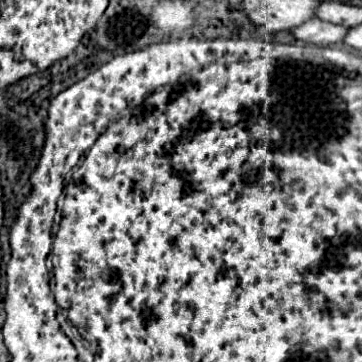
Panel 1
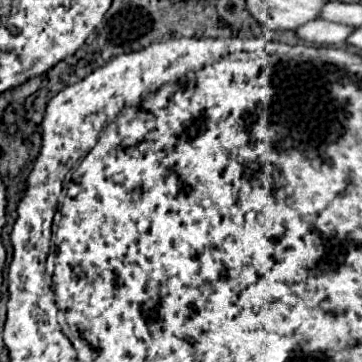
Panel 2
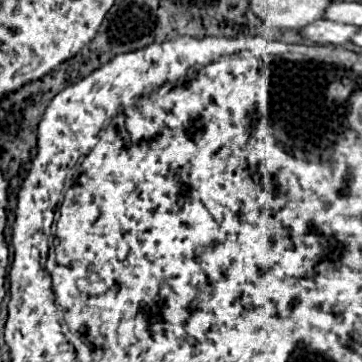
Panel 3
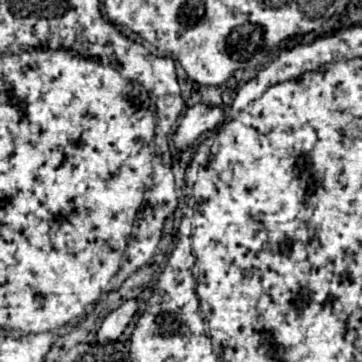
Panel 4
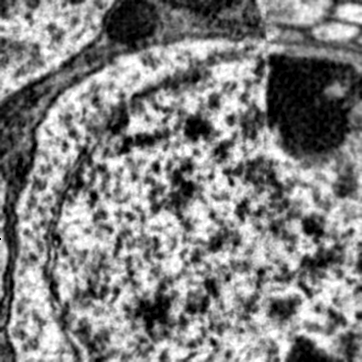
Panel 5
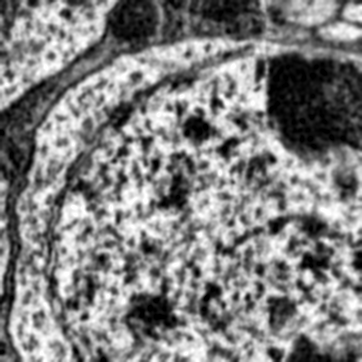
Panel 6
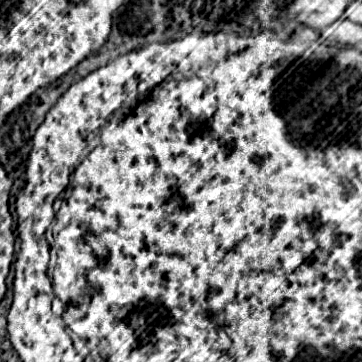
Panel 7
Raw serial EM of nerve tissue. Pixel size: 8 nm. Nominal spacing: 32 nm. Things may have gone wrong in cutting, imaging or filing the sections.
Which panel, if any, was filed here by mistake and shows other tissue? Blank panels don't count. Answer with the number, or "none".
4

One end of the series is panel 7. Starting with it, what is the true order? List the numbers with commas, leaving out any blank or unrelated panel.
7, 6, 5, 3, 2, 1

